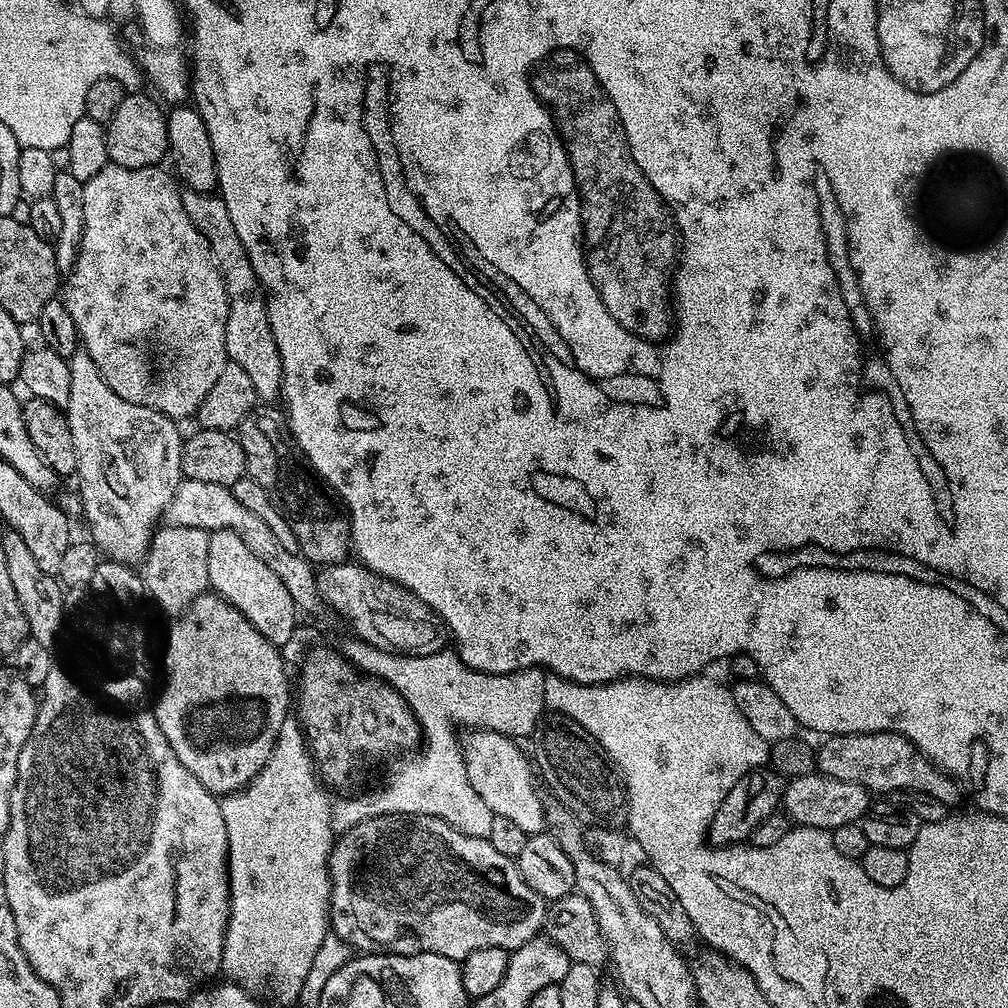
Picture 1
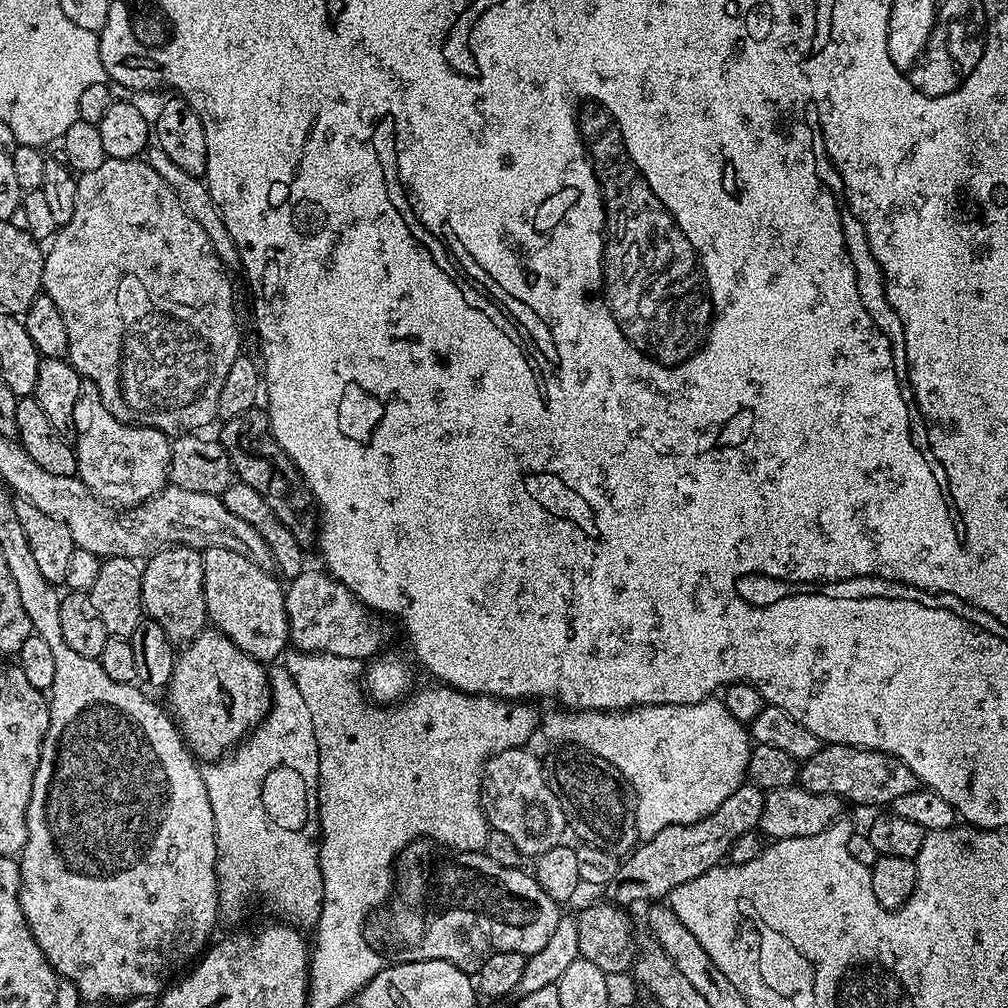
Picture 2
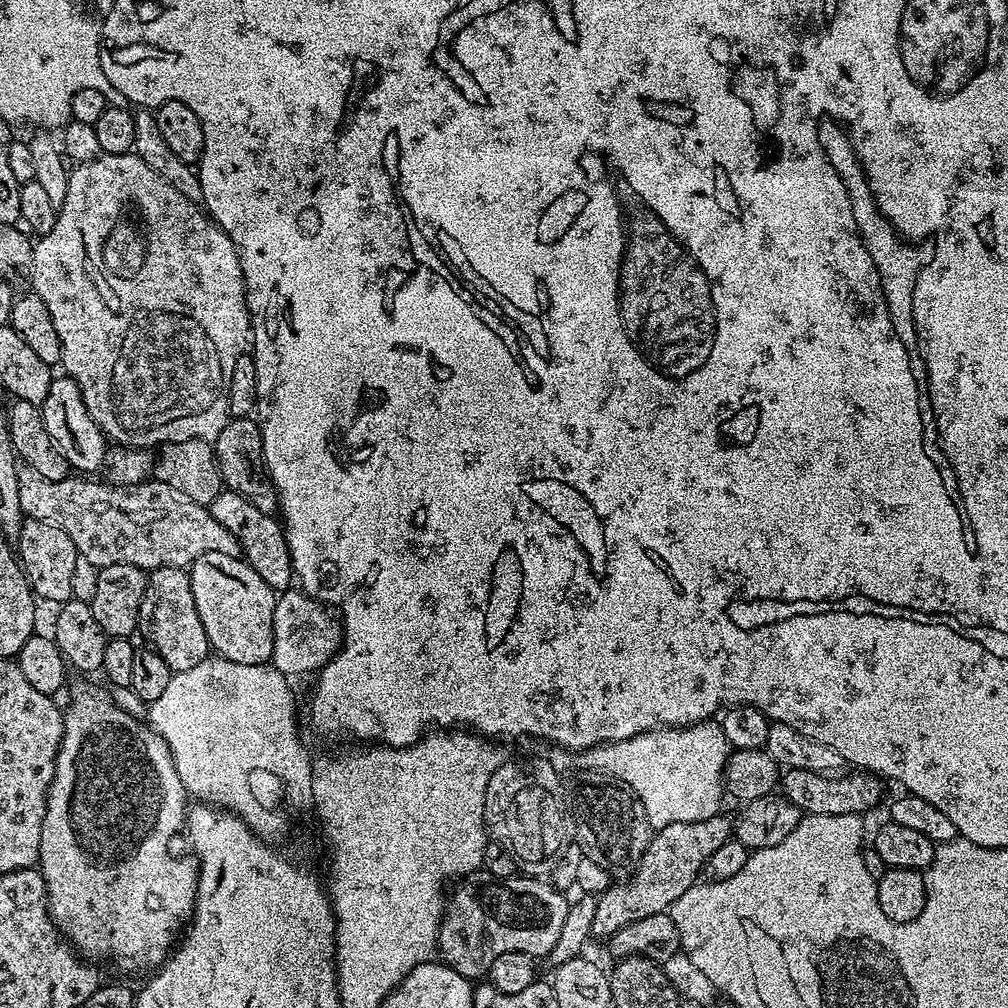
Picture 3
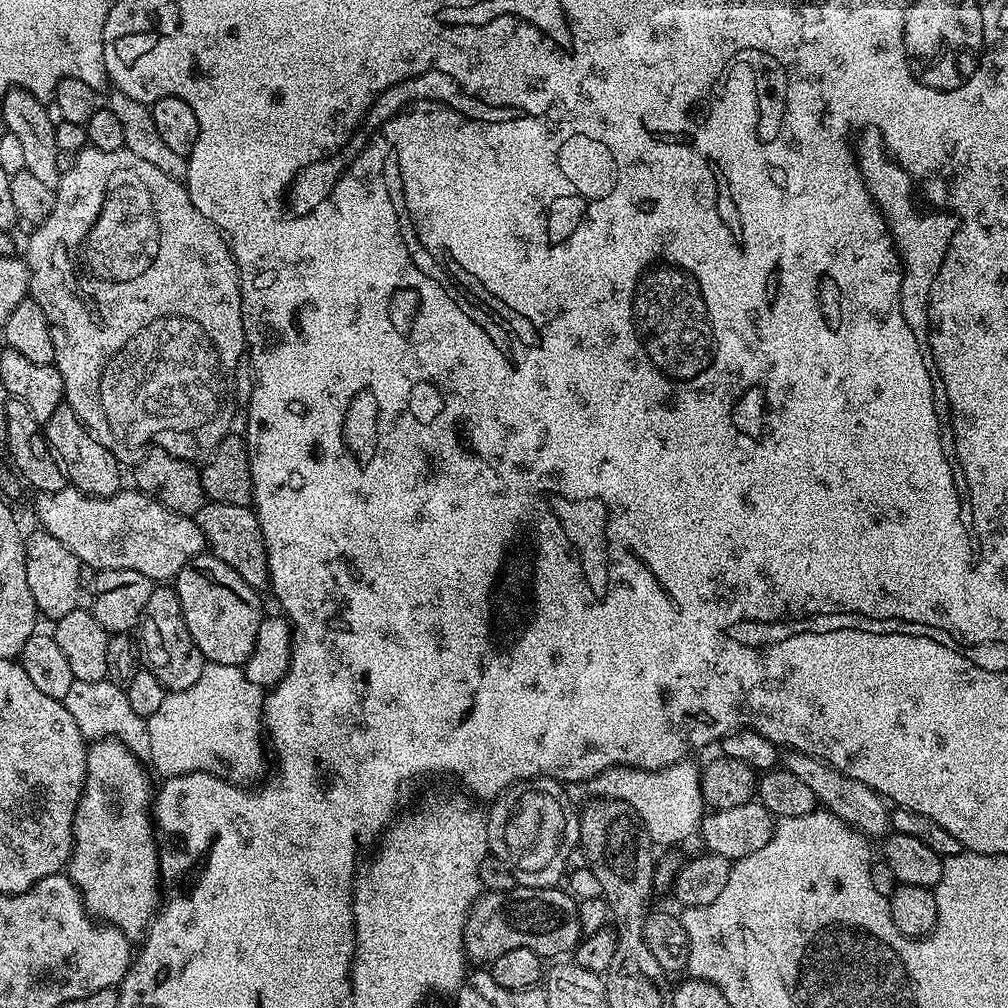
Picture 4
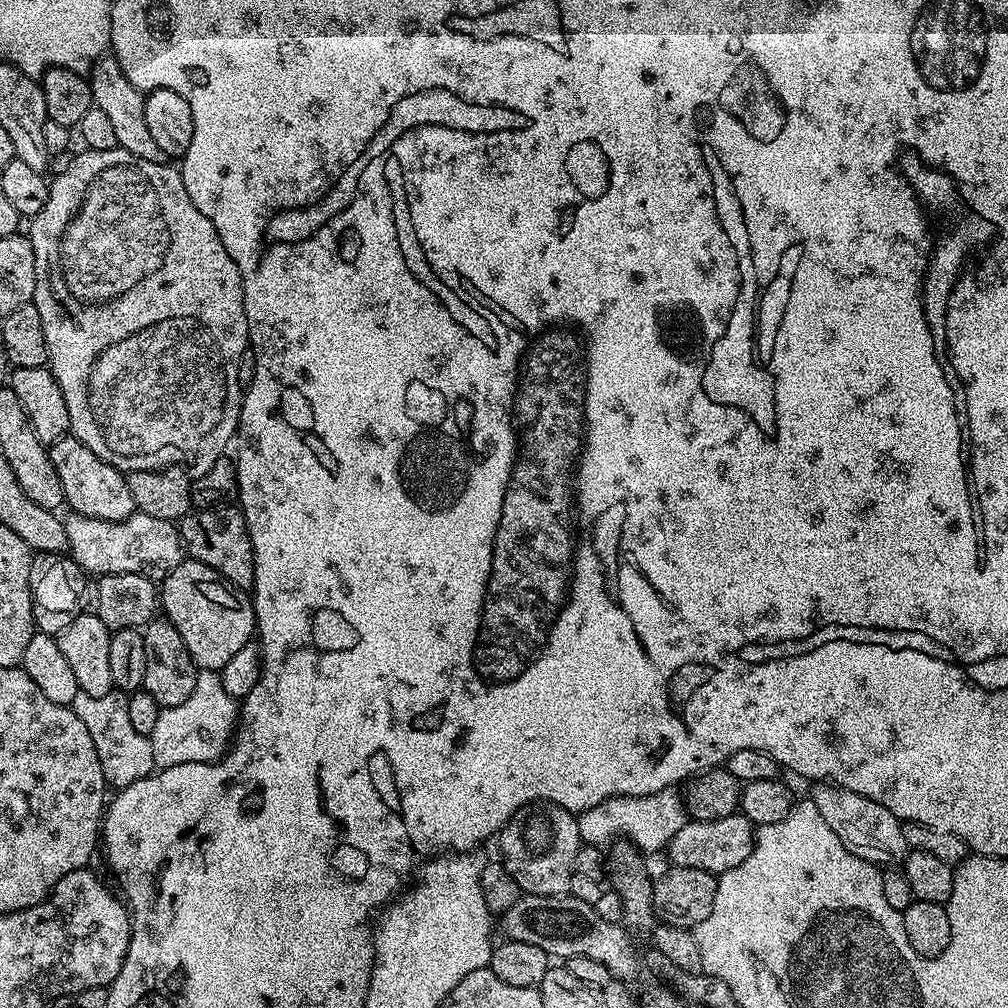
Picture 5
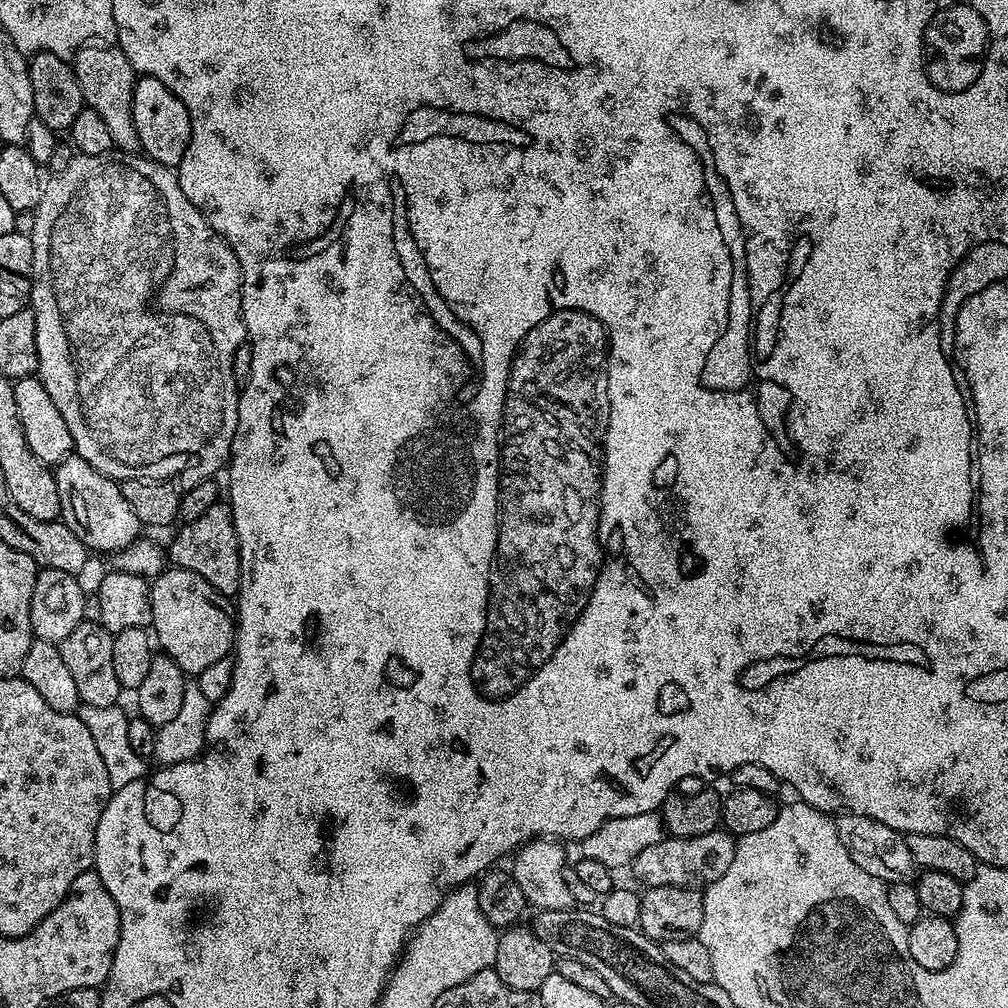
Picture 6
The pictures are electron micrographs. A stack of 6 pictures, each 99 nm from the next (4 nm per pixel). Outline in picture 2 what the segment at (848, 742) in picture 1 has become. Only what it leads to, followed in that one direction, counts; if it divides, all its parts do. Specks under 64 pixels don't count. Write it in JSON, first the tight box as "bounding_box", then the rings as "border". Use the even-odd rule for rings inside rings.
{"bounding_box":[798,744,921,806],"border":[[[824,744],[809,760],[803,761],[798,768],[798,784],[814,793],[837,796],[849,805],[880,804],[876,806],[890,806],[894,798],[902,798],[902,794],[921,787],[920,779],[906,762],[885,752],[845,744]]]}

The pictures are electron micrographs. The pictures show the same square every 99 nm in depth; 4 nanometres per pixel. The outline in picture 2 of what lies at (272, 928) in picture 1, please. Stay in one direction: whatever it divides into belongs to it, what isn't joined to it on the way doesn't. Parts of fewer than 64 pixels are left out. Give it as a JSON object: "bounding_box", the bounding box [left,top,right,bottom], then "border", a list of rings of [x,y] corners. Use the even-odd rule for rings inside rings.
{"bounding_box":[203,666,322,929],"border":[[[276,666],[268,673],[268,685],[272,691],[272,705],[266,714],[266,718],[257,728],[252,729],[227,756],[221,756],[218,760],[213,760],[203,769],[204,781],[206,782],[206,790],[210,794],[210,810],[214,810],[214,830],[216,831],[216,881],[218,882],[218,898],[220,899],[220,911],[223,919],[236,920],[244,912],[244,907],[248,904],[248,899],[251,896],[257,896],[260,900],[265,900],[274,911],[277,912],[277,917],[283,918],[287,923],[301,929],[315,929],[318,918],[322,914],[322,870],[320,869],[320,815],[318,814],[318,742],[314,738],[314,722],[310,722],[310,709],[307,708],[306,702],[302,699],[302,694],[298,691],[298,686],[294,682],[294,678],[290,678],[290,670],[286,670],[283,666]]]}

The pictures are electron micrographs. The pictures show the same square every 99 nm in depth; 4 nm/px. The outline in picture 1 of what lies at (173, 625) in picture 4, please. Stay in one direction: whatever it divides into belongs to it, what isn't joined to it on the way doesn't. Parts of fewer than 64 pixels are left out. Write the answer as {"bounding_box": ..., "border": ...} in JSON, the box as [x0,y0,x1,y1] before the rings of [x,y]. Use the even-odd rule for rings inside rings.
{"bounding_box":[138,526,210,618],"border":[[[160,526],[152,534],[148,552],[144,555],[138,571],[144,579],[145,593],[157,609],[168,618],[175,618],[186,611],[198,597],[209,591],[209,568],[206,566],[210,542],[206,530],[190,526]]]}

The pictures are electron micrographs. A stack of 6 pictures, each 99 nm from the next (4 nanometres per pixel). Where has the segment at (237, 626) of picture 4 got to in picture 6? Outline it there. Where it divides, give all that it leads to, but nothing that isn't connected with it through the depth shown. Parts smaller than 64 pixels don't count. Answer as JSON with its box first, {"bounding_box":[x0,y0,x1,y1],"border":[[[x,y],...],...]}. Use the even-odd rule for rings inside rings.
{"bounding_box":[151,566,236,674],"border":[[[172,566],[160,573],[151,581],[152,589],[152,622],[151,631],[155,643],[163,655],[171,658],[185,674],[199,674],[206,666],[214,666],[218,658],[229,655],[233,651],[236,638],[236,613],[229,597],[223,596],[206,578],[194,574],[190,570]]]}

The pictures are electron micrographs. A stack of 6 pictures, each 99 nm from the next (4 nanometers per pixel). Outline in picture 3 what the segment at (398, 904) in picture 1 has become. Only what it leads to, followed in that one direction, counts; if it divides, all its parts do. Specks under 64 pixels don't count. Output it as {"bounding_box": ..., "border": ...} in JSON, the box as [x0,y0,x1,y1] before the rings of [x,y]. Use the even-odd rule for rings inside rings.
{"bounding_box":[438,870,569,982],"border":[[[477,870],[463,877],[456,886],[452,896],[450,892],[447,897],[444,916],[440,920],[438,956],[443,963],[458,970],[458,974],[476,982],[487,977],[490,966],[494,962],[494,958],[498,958],[498,954],[521,952],[543,958],[554,950],[554,942],[558,942],[558,934],[562,931],[562,922],[566,922],[569,901],[564,900],[565,893],[557,890],[551,883],[543,884],[542,881],[531,880],[530,877],[523,876],[523,874],[499,880],[494,874]]]}

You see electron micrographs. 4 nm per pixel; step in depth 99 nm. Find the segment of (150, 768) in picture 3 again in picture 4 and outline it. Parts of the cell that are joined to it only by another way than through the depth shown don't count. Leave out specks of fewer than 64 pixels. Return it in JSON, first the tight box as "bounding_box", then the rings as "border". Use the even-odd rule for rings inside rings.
{"bounding_box":[66,739,162,938],"border":[[[93,739],[88,744],[84,790],[80,793],[80,801],[76,807],[76,817],[72,823],[72,857],[68,859],[66,865],[66,875],[76,883],[76,889],[80,891],[80,897],[84,900],[85,912],[89,912],[97,921],[114,925],[114,927],[125,932],[130,938],[136,938],[136,935],[139,937],[147,929],[152,919],[156,917],[156,913],[162,903],[161,853],[159,851],[156,852],[156,836],[158,837],[158,832],[154,827],[154,784],[152,788],[152,780],[148,777],[149,769],[146,767],[146,764],[146,769],[144,769],[144,764],[145,761],[141,757],[136,756],[124,741],[120,739]]]}

